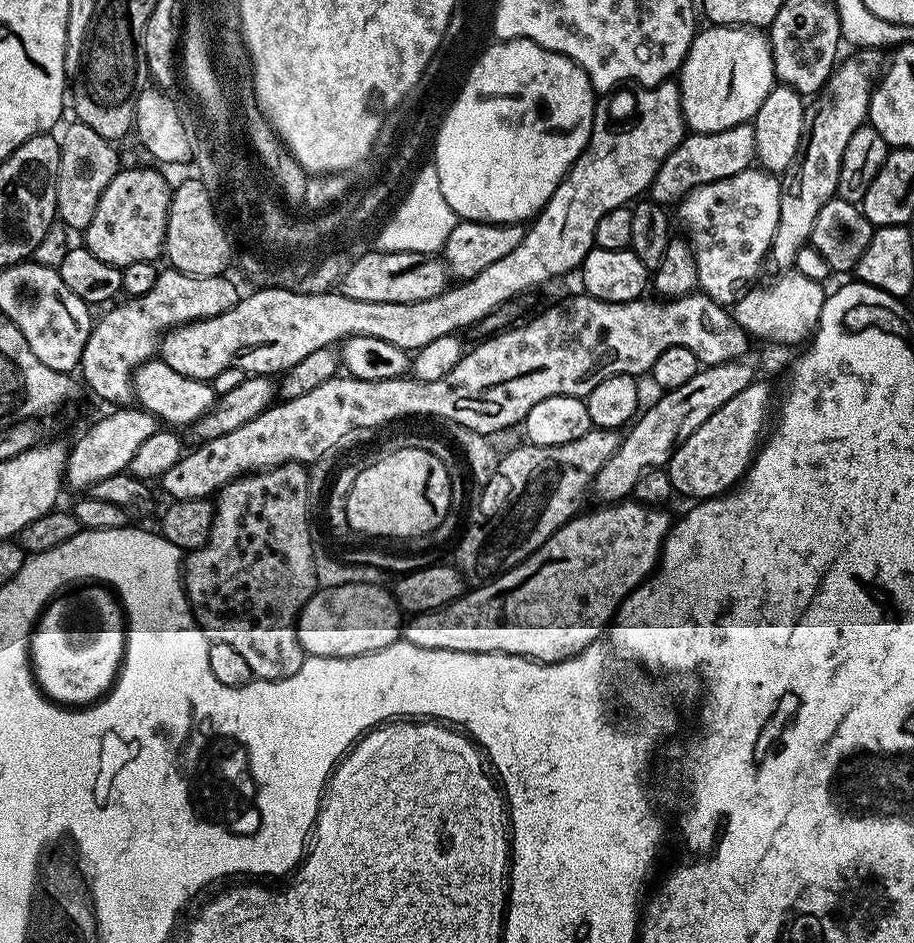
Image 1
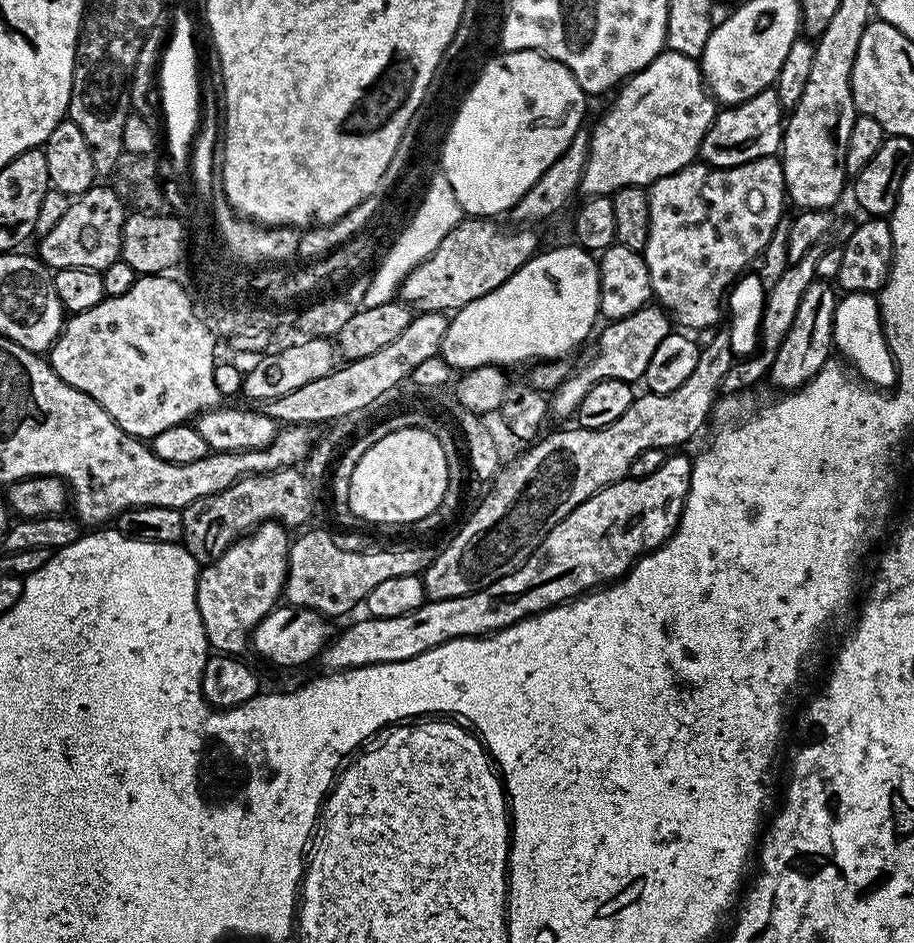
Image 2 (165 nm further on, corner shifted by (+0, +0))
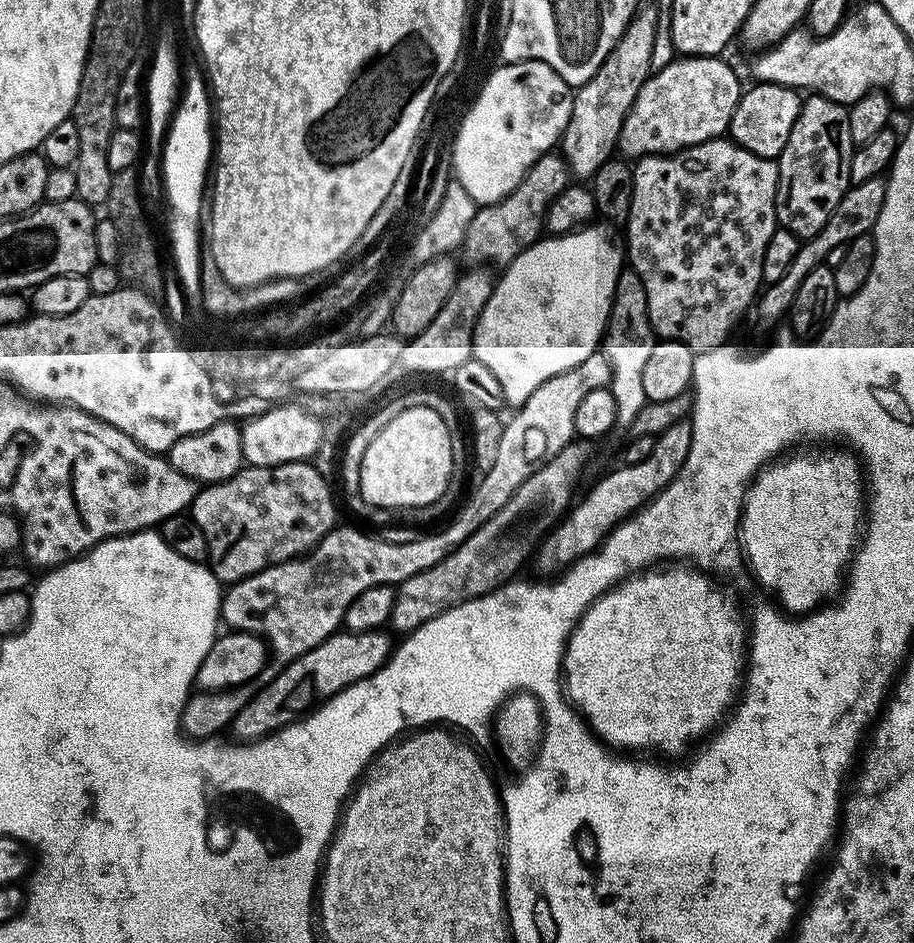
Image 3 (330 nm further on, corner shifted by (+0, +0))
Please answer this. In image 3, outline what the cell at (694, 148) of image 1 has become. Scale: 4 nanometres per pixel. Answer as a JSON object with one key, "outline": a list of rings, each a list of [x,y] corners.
{"outline":[[[756,82],[753,85],[749,92],[747,89],[741,95],[734,110],[734,118],[730,118],[727,135],[738,146],[750,150],[750,154],[758,154],[763,160],[776,160],[786,146],[786,138],[790,138],[790,130],[794,130],[802,96],[797,89],[787,88],[781,84]]]}

